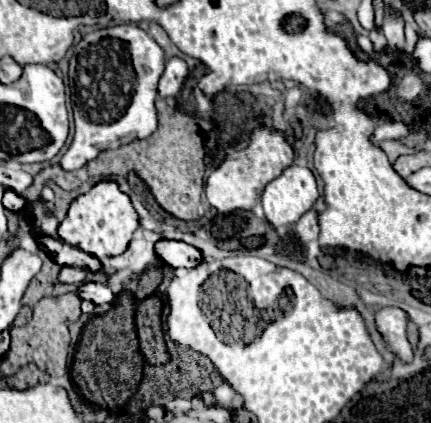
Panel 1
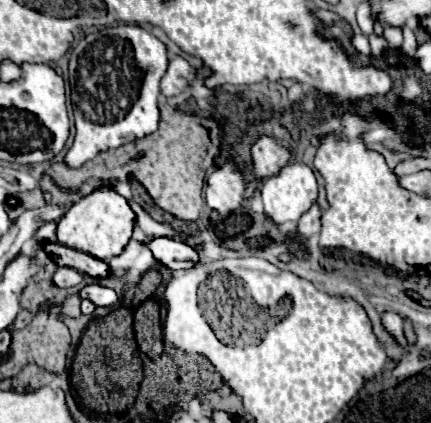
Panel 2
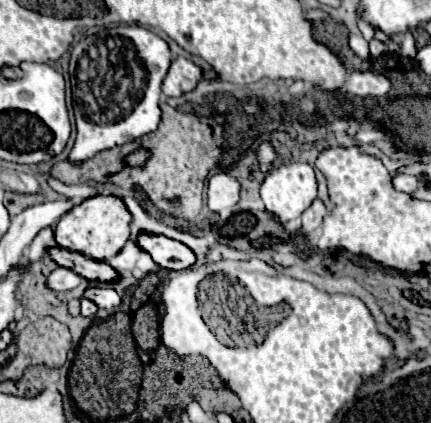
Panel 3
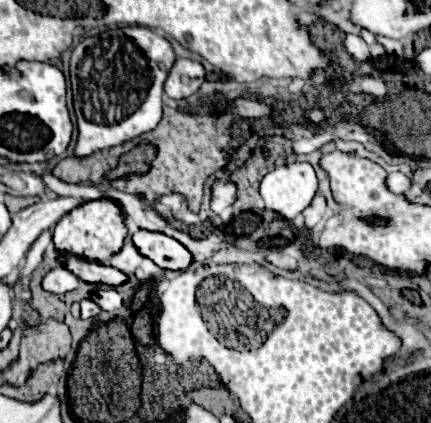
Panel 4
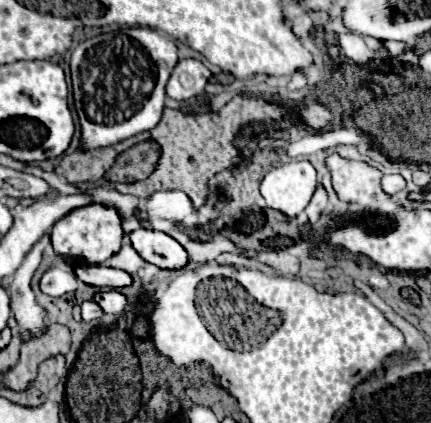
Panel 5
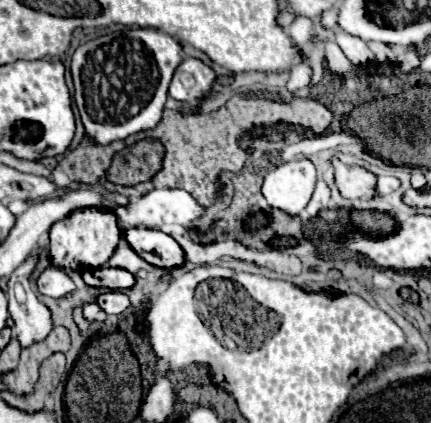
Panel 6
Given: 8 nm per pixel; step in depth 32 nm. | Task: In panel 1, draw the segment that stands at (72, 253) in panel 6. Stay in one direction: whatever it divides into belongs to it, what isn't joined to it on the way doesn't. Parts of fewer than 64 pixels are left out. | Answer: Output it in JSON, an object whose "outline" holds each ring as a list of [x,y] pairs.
{"outline":[[[104,180],[70,204],[66,218],[58,228],[58,236],[66,244],[72,244],[96,258],[116,256],[128,248],[132,234],[138,228],[138,220],[138,212],[134,210],[130,196],[120,190],[120,184],[116,180]]]}

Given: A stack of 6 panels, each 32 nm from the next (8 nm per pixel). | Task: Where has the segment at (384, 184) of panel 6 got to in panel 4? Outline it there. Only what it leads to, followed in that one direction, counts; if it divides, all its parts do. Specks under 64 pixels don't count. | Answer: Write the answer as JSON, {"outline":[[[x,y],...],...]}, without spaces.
{"outline":[[[394,172],[394,174],[388,174],[386,178],[386,186],[392,190],[392,192],[408,192],[412,188],[412,178],[402,174],[402,172]]]}

